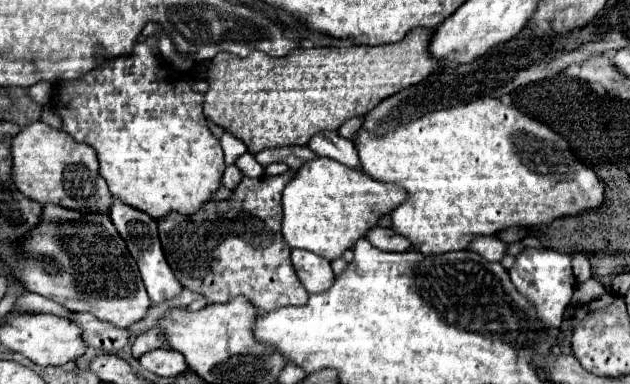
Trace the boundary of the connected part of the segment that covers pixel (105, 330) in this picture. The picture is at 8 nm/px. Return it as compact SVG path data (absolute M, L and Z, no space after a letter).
M72 313L70 321L80 325L84 343L88 347L98 347L106 353L116 353L128 341L128 329L108 325L106 321L96 319L92 313Z

